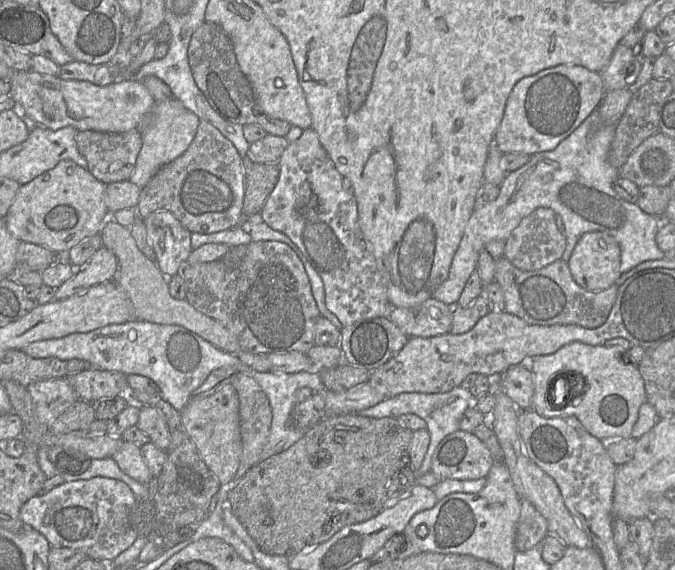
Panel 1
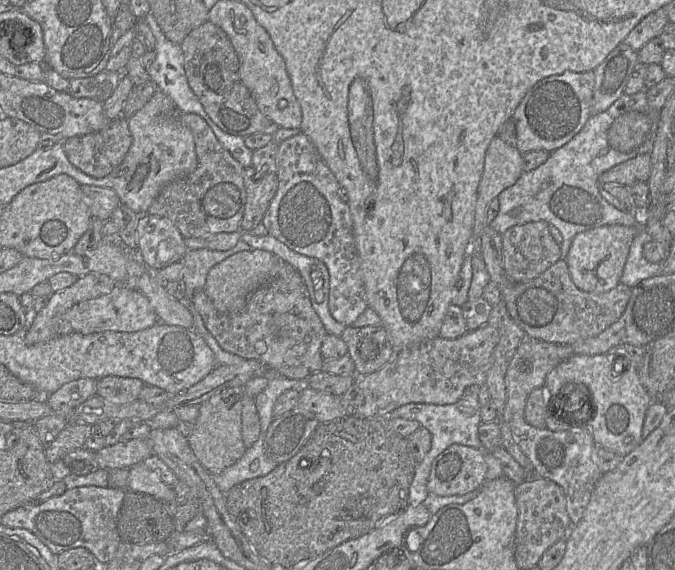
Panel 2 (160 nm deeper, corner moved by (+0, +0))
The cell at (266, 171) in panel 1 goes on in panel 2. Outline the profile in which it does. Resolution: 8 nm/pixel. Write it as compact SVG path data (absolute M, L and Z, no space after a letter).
M251 166L243 168L243 180L246 202L239 230L249 232L262 222L276 194L278 179L275 173L259 174Z

